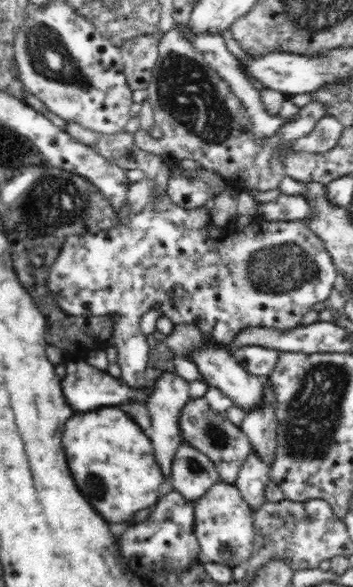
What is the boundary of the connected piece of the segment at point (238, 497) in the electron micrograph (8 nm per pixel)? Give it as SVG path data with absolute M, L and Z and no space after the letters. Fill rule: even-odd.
M220 481L211 485L210 489L196 500L194 519L193 530L199 543L198 561L219 563L234 569L240 562L250 559L252 540L256 538L253 511L235 484Z

